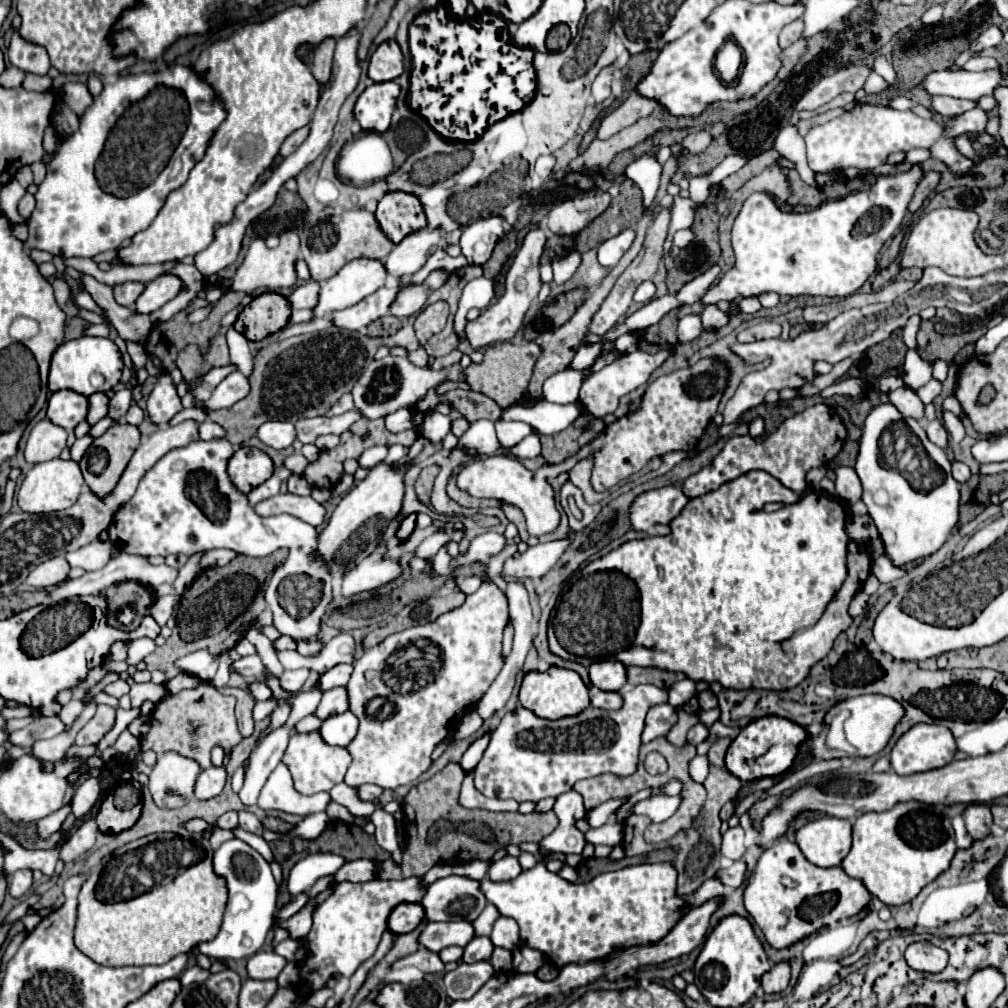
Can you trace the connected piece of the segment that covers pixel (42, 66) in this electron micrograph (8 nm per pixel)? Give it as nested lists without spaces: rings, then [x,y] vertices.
[[[16,29],[10,47],[8,47],[8,59],[14,67],[26,71],[26,73],[36,73],[36,75],[46,75],[50,69],[50,59],[44,47],[36,43],[28,43],[24,37],[20,37],[20,31]]]

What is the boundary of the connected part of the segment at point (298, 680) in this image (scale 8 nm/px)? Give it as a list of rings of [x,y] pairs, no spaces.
[[[296,669],[296,671],[284,671],[280,675],[280,685],[290,691],[290,693],[298,693],[302,689],[302,685],[306,683],[310,671],[308,669]]]

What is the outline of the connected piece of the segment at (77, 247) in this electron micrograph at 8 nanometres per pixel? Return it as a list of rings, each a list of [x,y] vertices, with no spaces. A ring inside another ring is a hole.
[[[170,65],[170,67],[166,67],[166,69],[162,69],[162,71],[154,73],[154,75],[150,75],[150,73],[140,73],[140,75],[126,73],[126,75],[116,77],[110,83],[104,83],[102,93],[98,97],[94,97],[94,103],[80,117],[78,131],[72,137],[62,141],[60,149],[56,151],[56,155],[52,157],[52,161],[48,165],[44,181],[38,185],[38,191],[36,191],[36,209],[34,209],[34,213],[28,219],[28,239],[24,241],[24,249],[28,249],[28,251],[32,251],[32,249],[48,251],[48,253],[58,255],[62,259],[68,259],[68,257],[90,257],[92,259],[92,257],[96,257],[102,251],[118,249],[126,237],[134,237],[136,233],[144,231],[154,221],[154,217],[158,215],[160,207],[164,205],[164,199],[174,189],[178,189],[178,187],[182,187],[186,183],[188,173],[192,171],[192,167],[206,155],[208,143],[212,141],[212,135],[216,133],[216,127],[220,127],[220,123],[226,119],[224,103],[216,103],[212,113],[198,111],[196,101],[198,99],[214,99],[214,95],[216,95],[216,91],[204,79],[204,75],[200,75],[194,67],[188,67],[188,65]]]

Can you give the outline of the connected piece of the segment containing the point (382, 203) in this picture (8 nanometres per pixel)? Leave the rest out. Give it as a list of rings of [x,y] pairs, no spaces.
[[[402,191],[386,193],[378,201],[376,219],[392,243],[400,243],[406,235],[426,227],[426,217],[420,201],[414,195]]]

